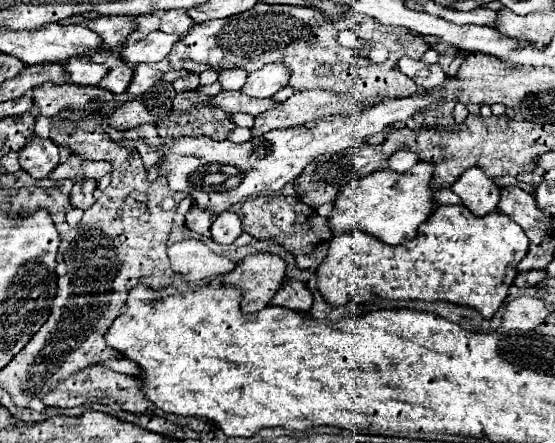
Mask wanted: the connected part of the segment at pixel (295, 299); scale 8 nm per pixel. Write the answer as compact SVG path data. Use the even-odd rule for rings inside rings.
M286 282L276 296L270 300L270 304L286 306L296 312L308 312L312 306L312 294L304 282Z

